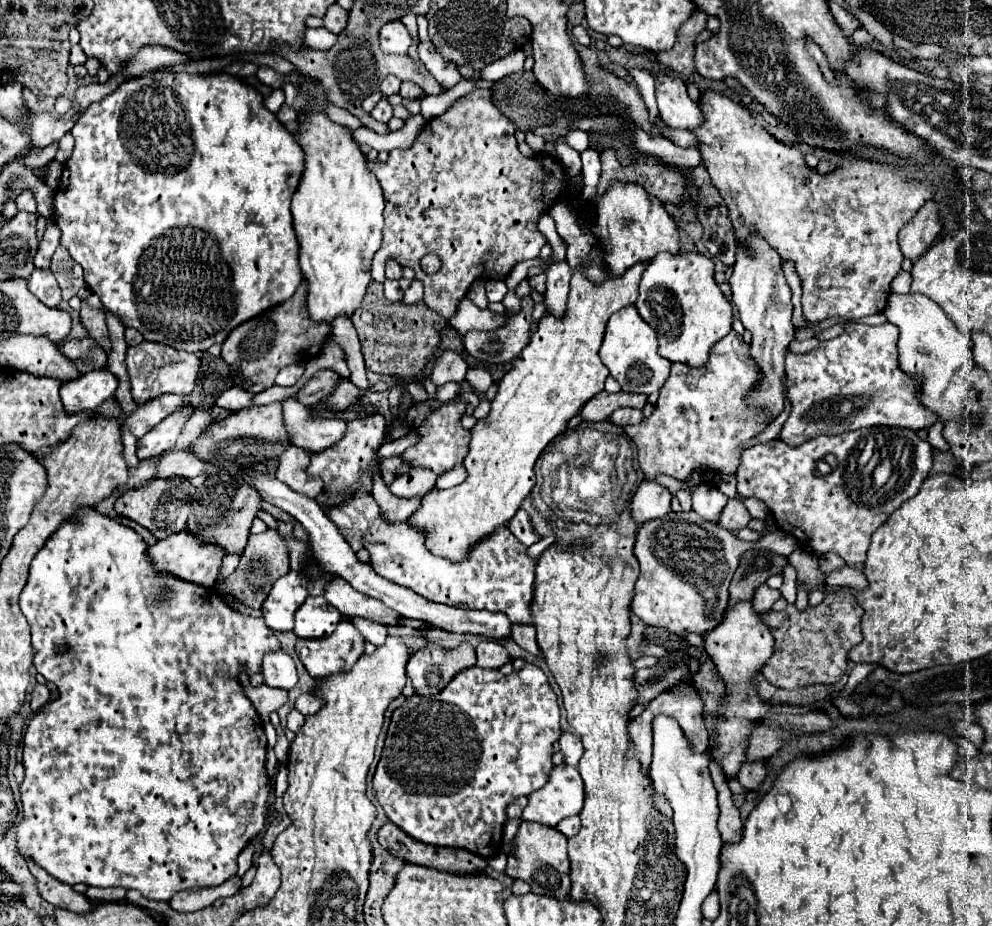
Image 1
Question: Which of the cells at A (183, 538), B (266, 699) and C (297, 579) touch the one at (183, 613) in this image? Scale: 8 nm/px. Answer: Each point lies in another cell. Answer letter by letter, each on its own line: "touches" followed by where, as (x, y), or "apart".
A: touches (175, 575)
B: touches (252, 705)
C: touches (267, 625)

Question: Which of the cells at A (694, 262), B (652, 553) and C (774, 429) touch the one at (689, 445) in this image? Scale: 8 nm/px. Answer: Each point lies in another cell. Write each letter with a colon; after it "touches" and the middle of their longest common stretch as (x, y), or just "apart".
A: touches (708, 353)
B: apart
C: touches (754, 436)

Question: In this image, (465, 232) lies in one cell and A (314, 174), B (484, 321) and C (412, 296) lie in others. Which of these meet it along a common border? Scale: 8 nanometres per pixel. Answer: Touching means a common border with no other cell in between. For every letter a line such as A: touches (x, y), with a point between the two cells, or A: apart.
A: touches (382, 216)
B: touches (456, 308)
C: touches (422, 286)

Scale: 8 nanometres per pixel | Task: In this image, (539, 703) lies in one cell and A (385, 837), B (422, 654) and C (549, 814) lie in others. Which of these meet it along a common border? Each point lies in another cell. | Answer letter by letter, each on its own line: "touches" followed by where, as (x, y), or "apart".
A: touches (435, 844)
B: touches (446, 684)
C: touches (541, 785)

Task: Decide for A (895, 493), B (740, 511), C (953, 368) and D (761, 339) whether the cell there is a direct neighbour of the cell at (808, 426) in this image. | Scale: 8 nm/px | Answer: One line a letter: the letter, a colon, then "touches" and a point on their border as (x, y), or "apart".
A: touches (846, 431)
B: apart
C: touches (910, 372)
D: touches (784, 360)

